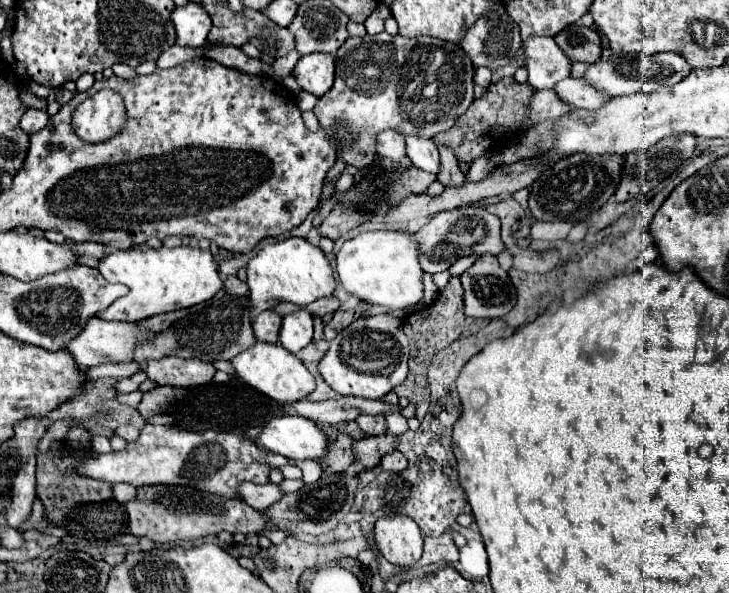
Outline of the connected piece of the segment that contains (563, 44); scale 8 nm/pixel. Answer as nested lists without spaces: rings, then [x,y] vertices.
[[[568,25],[566,29],[554,35],[554,41],[570,61],[594,63],[602,55],[600,37],[598,33],[594,33],[592,27]]]

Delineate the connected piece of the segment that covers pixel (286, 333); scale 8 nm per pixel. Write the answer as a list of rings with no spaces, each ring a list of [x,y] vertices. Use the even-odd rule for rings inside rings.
[[[300,309],[282,319],[278,341],[290,353],[298,353],[312,341],[312,331],[312,315],[306,309]]]

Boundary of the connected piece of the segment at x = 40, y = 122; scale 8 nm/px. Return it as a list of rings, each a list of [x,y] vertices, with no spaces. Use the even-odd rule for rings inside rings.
[[[26,109],[26,113],[20,119],[20,127],[30,135],[36,133],[40,129],[44,129],[48,123],[48,113],[40,111],[40,109]]]

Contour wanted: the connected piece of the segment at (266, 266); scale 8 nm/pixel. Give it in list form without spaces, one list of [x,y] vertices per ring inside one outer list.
[[[290,237],[278,243],[264,245],[256,257],[248,263],[248,287],[252,299],[252,319],[264,311],[272,309],[280,301],[290,301],[296,305],[308,305],[320,297],[330,297],[336,281],[332,277],[332,267],[320,247],[310,245],[306,239]]]

